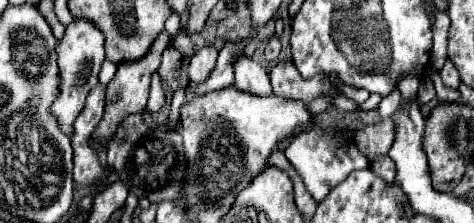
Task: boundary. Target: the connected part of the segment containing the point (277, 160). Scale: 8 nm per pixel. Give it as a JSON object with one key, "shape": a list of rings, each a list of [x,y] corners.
{"shape":[[[277,150],[277,152],[273,152],[273,154],[269,156],[269,164],[271,164],[271,166],[279,166],[283,172],[287,172],[287,174],[291,176],[291,180],[293,180],[293,182],[299,182],[299,180],[301,180],[301,176],[299,176],[299,174],[297,174],[297,170],[289,164],[289,160],[285,158],[285,154],[283,154],[283,152],[279,152],[279,150]]]}

